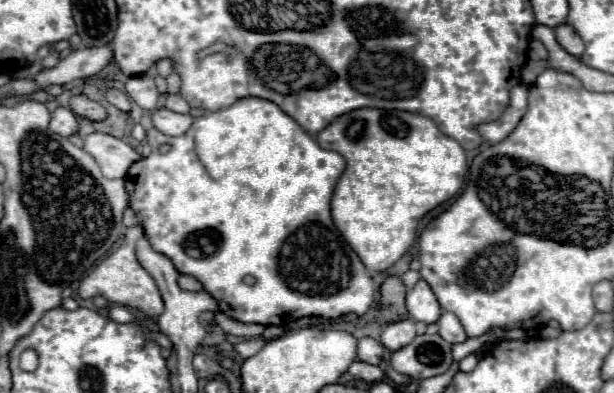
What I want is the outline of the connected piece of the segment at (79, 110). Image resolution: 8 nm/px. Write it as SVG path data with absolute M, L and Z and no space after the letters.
M76 95L70 99L70 109L80 115L80 117L86 117L90 121L102 121L106 117L106 111L100 103L94 103L90 99L86 99L84 95Z

